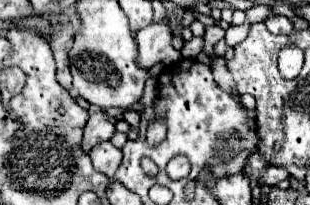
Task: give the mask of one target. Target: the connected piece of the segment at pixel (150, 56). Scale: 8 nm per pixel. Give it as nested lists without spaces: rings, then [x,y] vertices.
[[[165,22],[151,24],[137,32],[135,36],[139,54],[137,62],[145,70],[151,70],[159,62],[177,62],[181,54],[171,46],[171,28]]]

